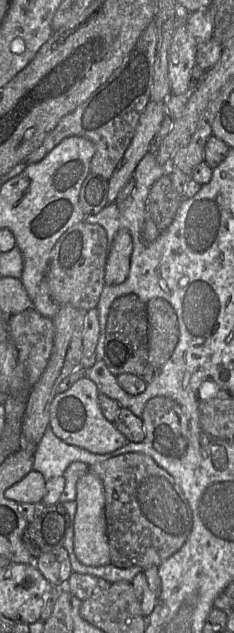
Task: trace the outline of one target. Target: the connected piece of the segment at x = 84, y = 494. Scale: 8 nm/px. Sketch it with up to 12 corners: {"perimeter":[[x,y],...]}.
{"perimeter":[[100,478],[77,482],[74,552],[86,566],[111,564]]}

